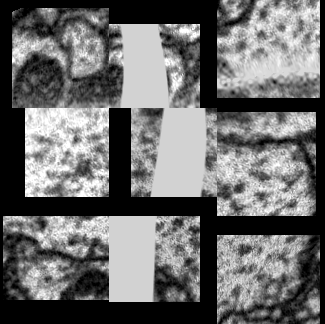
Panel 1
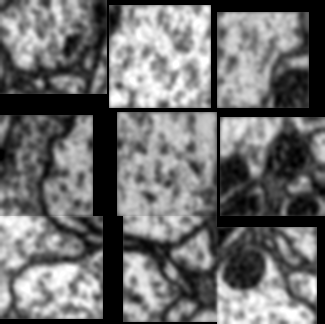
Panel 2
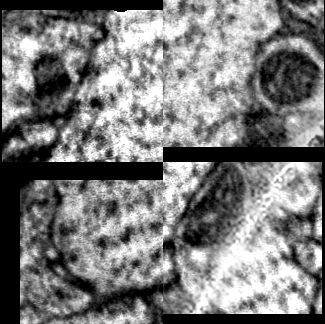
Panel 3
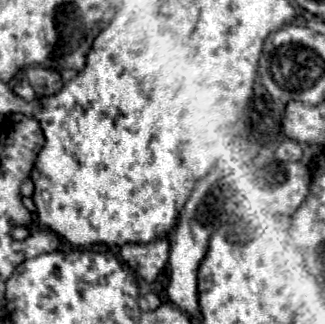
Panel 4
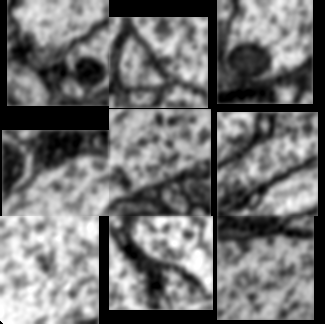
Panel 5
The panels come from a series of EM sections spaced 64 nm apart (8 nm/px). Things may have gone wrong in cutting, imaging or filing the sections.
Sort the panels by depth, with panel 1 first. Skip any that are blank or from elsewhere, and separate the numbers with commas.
1, 4, 3, 5, 2

